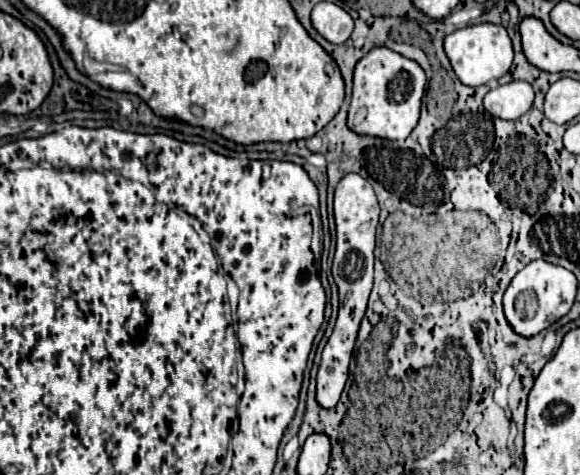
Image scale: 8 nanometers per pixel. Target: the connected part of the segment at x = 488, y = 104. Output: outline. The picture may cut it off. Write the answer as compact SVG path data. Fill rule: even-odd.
M512 81L490 89L484 97L484 109L492 117L516 121L522 117L534 101L534 89L526 81Z

